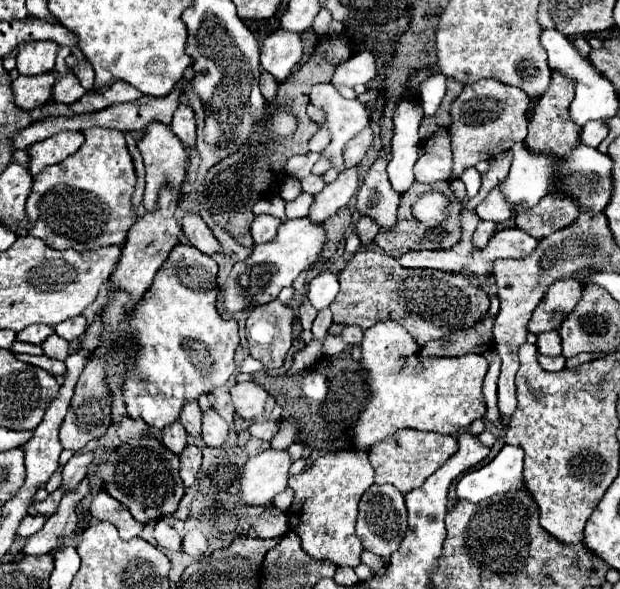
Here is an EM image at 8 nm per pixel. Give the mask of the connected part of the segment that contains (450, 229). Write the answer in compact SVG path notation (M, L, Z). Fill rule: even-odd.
M415 181L413 187L401 195L399 225L395 229L389 229L389 231L379 231L377 237L375 237L375 245L379 245L385 251L423 251L423 249L437 251L437 249L451 249L453 245L457 245L461 241L461 221L459 221L461 209L463 209L463 205L461 205L461 201L455 199L450 189L449 181L438 181L433 184ZM434 190L441 191L450 200L447 206L447 221L443 225L435 227L435 229L423 229L423 225L415 225L415 221L411 221L411 201L415 201L415 197L419 197L419 193L427 193L427 191Z

